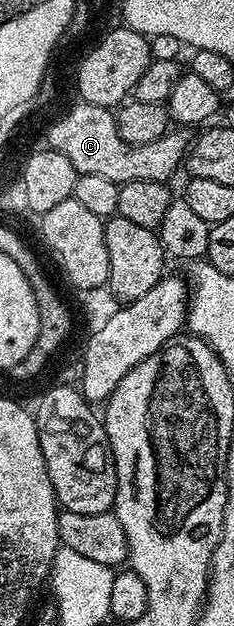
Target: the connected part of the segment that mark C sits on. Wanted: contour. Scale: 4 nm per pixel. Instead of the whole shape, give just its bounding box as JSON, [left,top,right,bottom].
[45,103,189,182]

